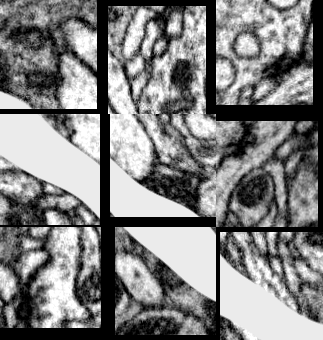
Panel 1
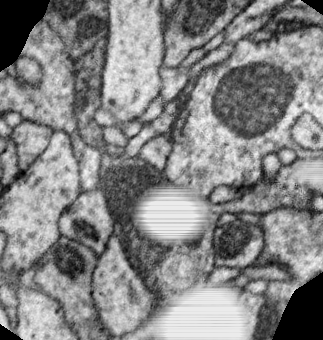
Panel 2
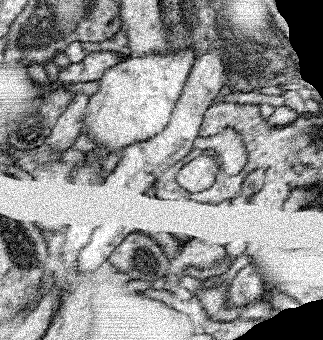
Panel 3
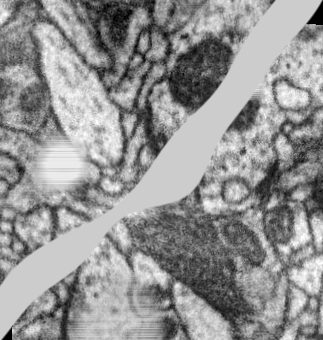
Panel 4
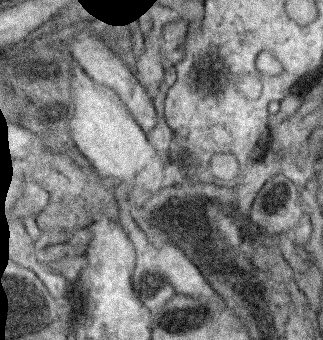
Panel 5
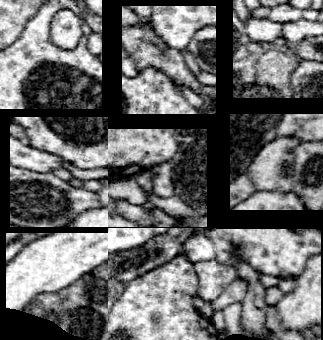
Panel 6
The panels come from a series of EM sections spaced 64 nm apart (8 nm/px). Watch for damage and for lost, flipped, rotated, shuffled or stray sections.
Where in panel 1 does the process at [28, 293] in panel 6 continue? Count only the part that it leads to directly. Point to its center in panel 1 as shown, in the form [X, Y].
[95, 124]

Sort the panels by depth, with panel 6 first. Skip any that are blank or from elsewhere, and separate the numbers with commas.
6, 2, 4, 5, 1, 3

